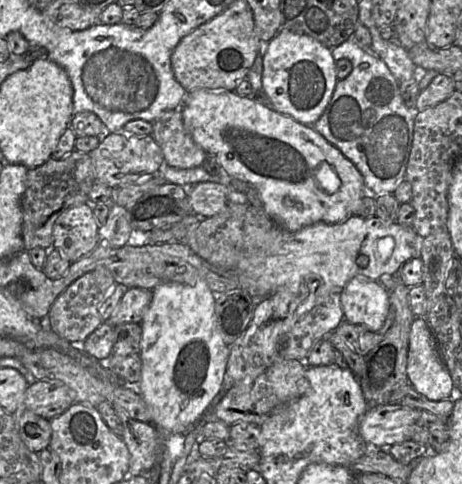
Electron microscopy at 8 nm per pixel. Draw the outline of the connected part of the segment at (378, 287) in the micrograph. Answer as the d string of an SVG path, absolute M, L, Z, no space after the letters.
M363 275L352 278L343 288L340 304L344 320L371 332L378 332L391 307L389 292L379 281Z

